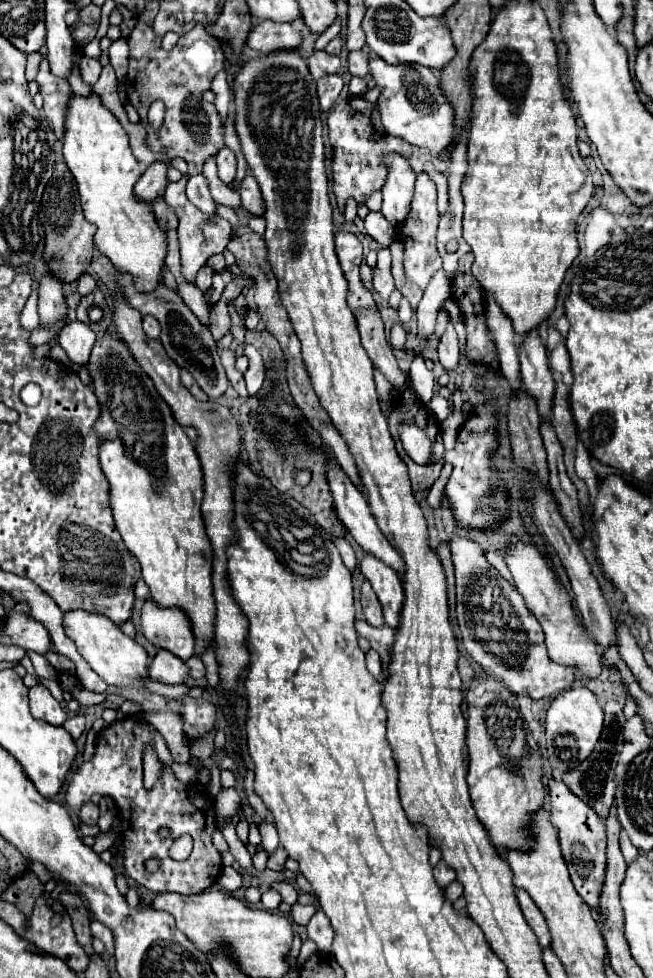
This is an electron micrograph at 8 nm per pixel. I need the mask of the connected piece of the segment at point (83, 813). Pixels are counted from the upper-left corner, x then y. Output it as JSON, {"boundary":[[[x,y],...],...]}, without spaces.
{"boundary":[[[89,800],[89,802],[85,802],[85,804],[81,806],[79,818],[81,818],[81,822],[85,822],[85,824],[97,824],[97,820],[99,820],[99,808]]]}

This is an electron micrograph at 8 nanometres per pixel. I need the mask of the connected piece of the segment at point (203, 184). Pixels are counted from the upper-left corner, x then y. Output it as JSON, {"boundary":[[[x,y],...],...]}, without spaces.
{"boundary":[[[203,174],[187,178],[187,196],[203,214],[215,214],[217,204],[211,198],[209,182],[207,178],[203,178]]]}

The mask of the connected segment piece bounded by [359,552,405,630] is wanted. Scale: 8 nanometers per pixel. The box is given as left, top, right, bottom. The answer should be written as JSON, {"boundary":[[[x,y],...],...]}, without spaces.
{"boundary":[[[365,552],[361,564],[359,564],[363,576],[371,582],[375,594],[379,596],[379,602],[383,606],[383,618],[385,624],[391,626],[393,630],[399,628],[399,618],[401,618],[401,606],[403,606],[403,584],[401,578],[389,568],[383,566],[377,558],[371,558],[371,554]]]}

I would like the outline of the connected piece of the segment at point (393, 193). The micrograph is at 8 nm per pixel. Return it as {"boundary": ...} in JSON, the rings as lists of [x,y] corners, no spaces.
{"boundary":[[[397,154],[387,156],[389,176],[383,186],[383,208],[381,214],[391,222],[395,232],[407,220],[411,212],[411,198],[415,186],[415,172],[409,166],[407,158],[397,158]]]}

